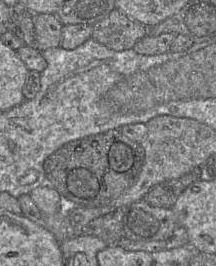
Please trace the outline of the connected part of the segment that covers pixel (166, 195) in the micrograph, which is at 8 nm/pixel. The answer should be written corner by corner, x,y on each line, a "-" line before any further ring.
195,168
186,175
153,186
143,197
149,205
161,208
172,208
179,195
199,179
200,168

